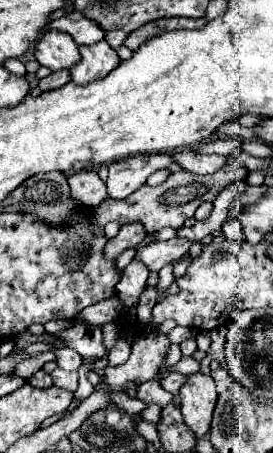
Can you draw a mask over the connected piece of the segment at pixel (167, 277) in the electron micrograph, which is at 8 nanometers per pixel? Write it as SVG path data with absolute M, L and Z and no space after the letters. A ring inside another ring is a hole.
M165 265L165 267L159 271L157 291L159 291L159 293L165 293L171 283L173 283L173 265Z

